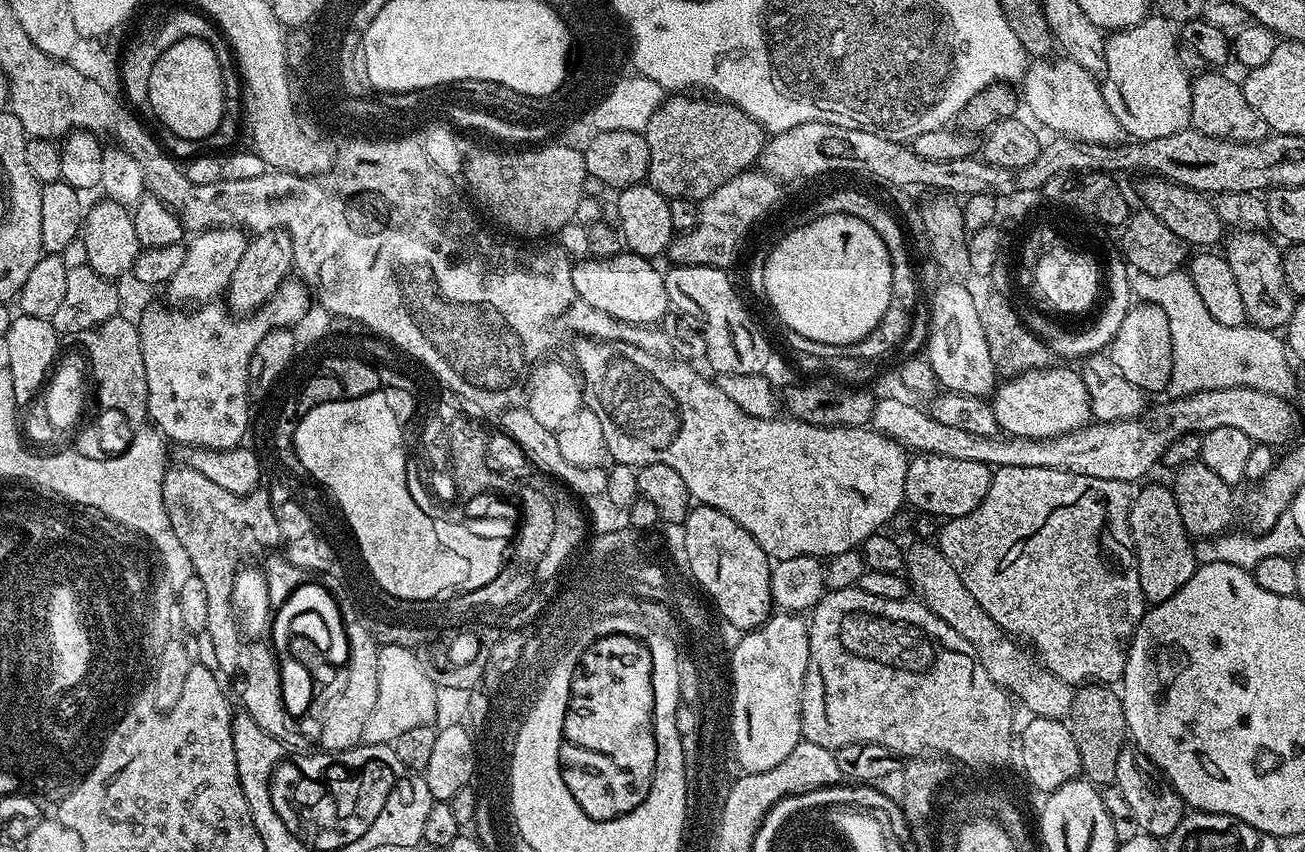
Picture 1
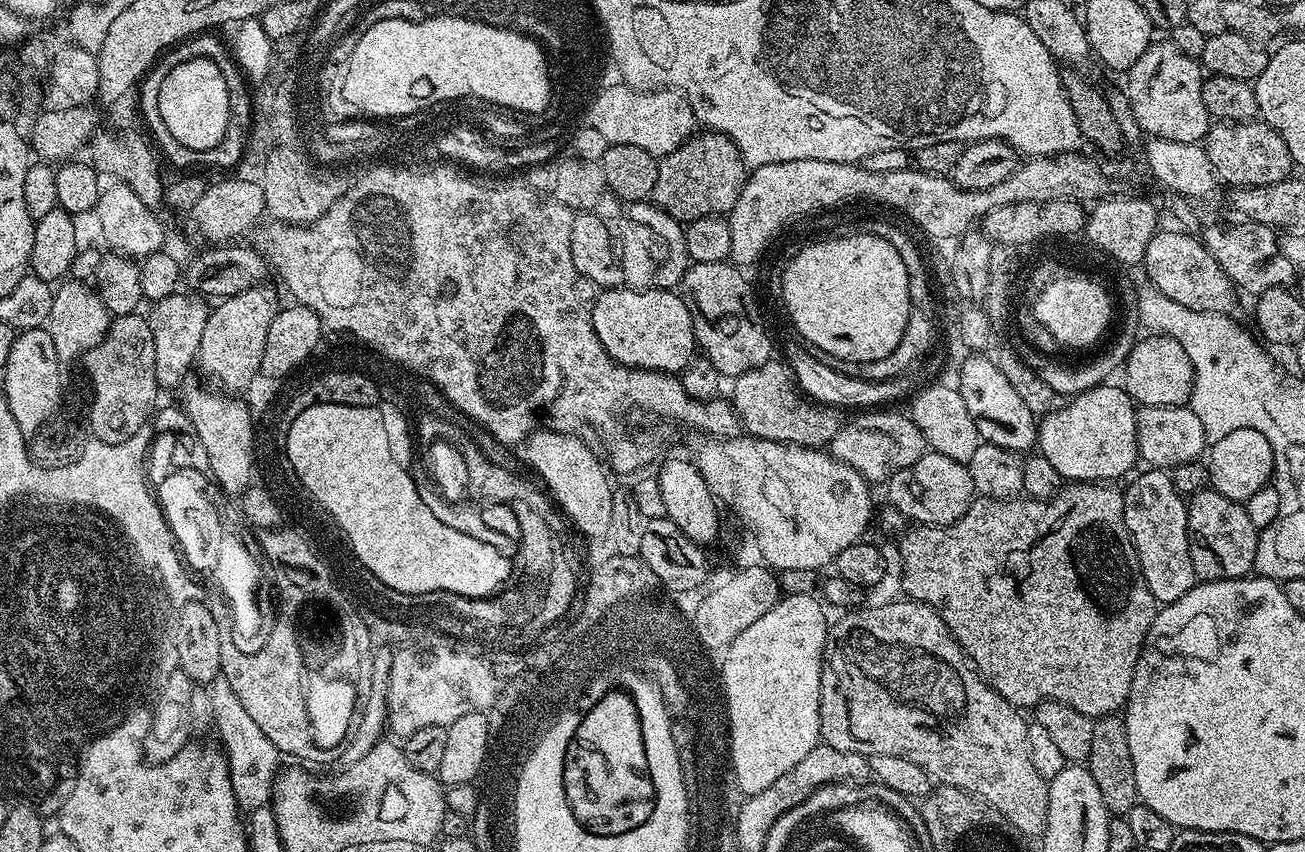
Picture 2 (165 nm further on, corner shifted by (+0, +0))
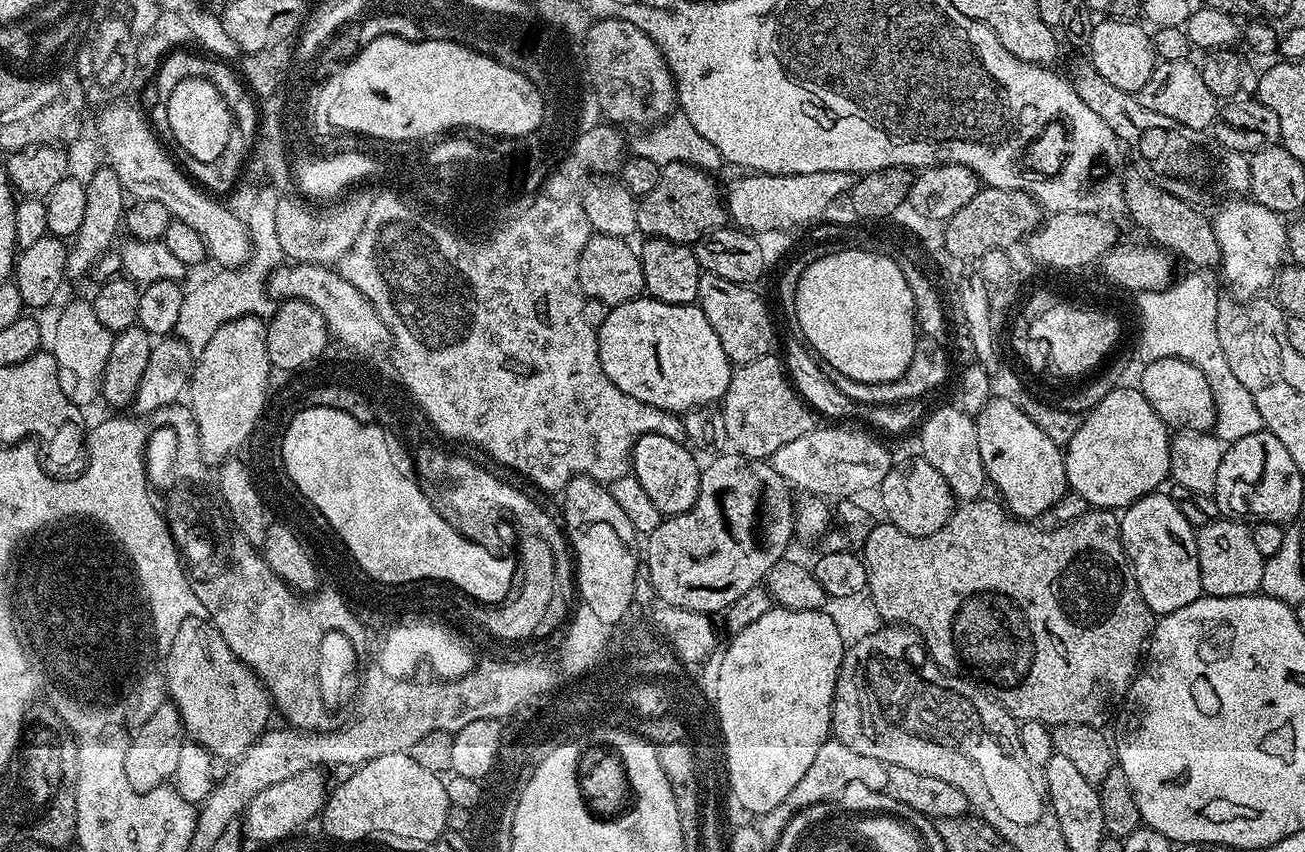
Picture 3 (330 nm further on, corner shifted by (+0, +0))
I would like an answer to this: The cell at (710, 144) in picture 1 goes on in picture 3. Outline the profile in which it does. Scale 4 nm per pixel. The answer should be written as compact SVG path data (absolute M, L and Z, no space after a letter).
M668 164L661 167L658 186L654 186L654 190L647 192L639 201L636 209L637 229L641 233L644 231L643 235L648 238L661 236L663 240L692 246L703 236L725 227L730 217L725 201L722 199L722 188L719 188L711 178L713 177L707 171L698 169L692 164Z

